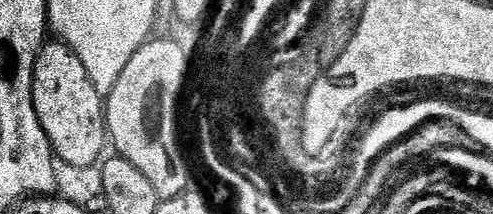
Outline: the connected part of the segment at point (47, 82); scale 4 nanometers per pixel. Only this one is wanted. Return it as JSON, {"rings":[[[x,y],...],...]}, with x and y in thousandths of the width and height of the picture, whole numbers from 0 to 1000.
{"rings":[[[95,196],[77,238],[69,313],[69,509],[110,687],[112,734],[154,785],[187,785],[209,743],[207,706],[219,692],[211,449],[195,421],[170,290],[154,271],[136,206]]]}

